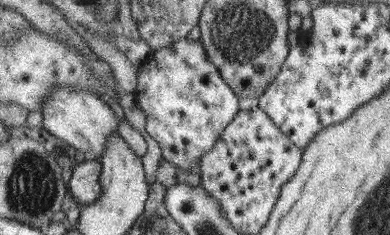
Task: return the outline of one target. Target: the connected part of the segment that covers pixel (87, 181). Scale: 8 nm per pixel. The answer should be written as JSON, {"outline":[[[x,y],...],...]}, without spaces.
{"outline":[[[81,161],[69,182],[71,193],[79,205],[92,205],[103,196],[101,162]]]}

